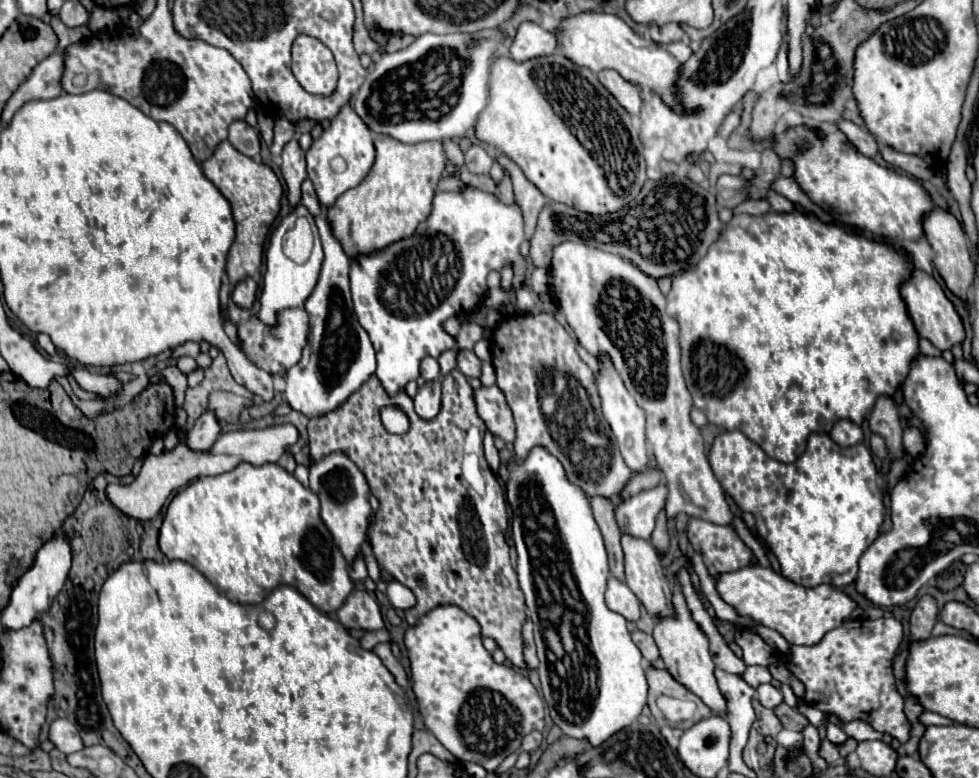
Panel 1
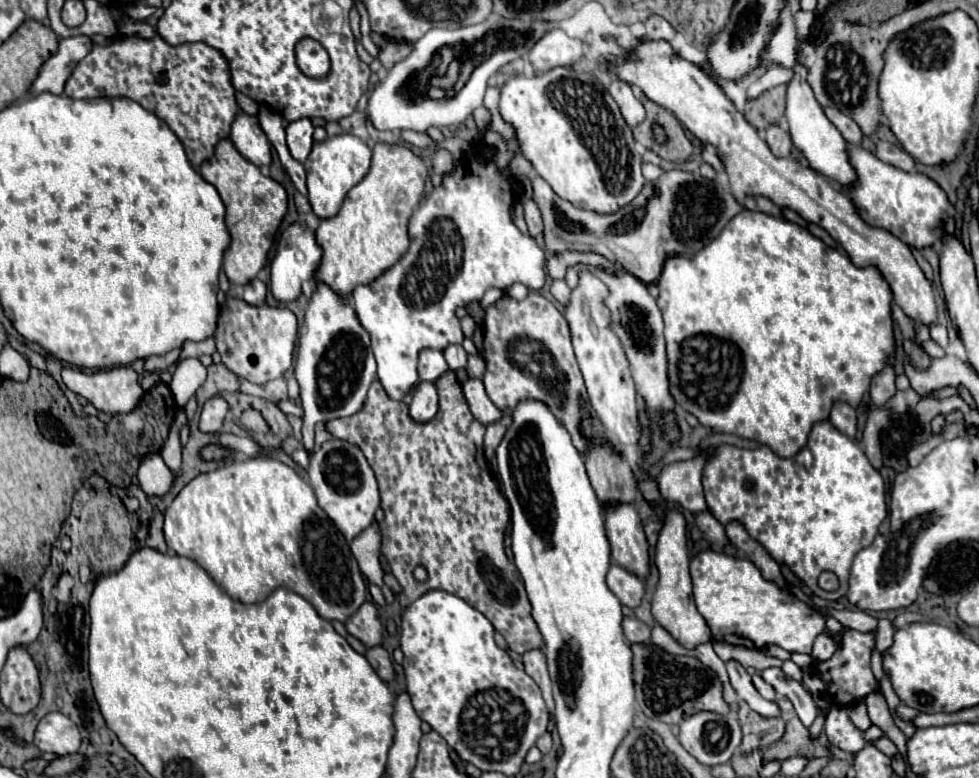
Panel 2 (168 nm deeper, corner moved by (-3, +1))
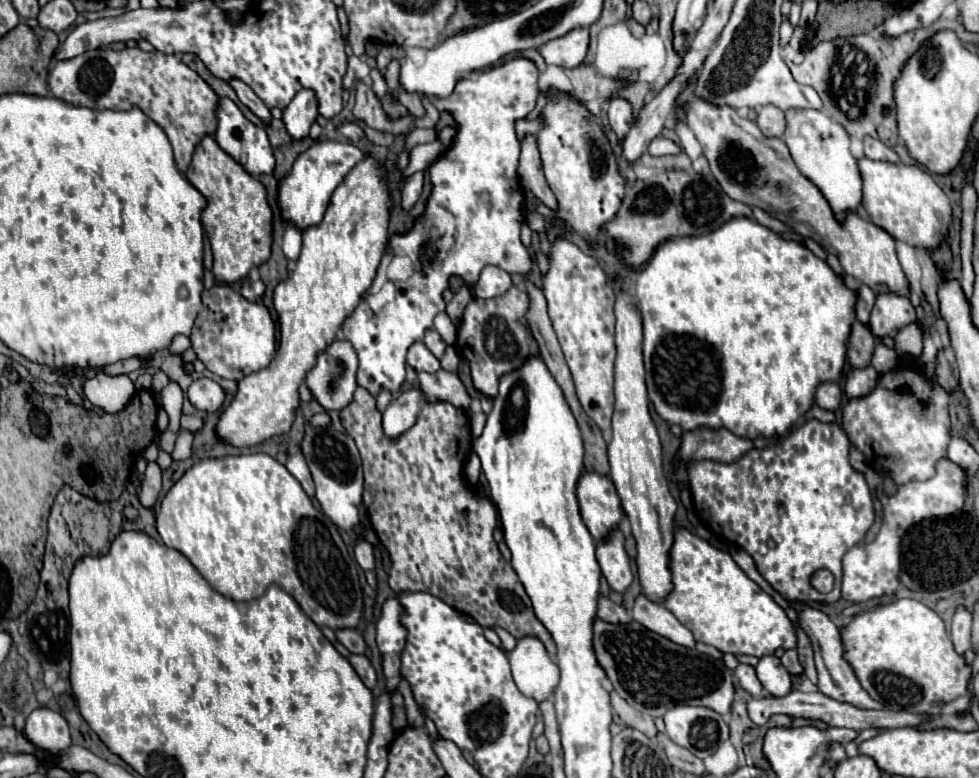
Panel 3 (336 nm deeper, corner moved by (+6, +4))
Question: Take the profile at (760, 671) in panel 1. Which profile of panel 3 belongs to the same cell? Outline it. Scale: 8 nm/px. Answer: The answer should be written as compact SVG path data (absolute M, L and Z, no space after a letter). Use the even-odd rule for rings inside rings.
M776 655L762 657L756 665L756 675L758 675L760 683L764 685L764 689L768 693L772 693L774 697L782 697L792 691L790 673L784 669L784 665L780 663L780 659Z

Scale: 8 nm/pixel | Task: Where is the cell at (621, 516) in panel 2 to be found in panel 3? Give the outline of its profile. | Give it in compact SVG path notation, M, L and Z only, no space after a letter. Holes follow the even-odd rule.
M584 469L576 481L576 497L582 521L596 541L602 541L608 531L618 527L624 511L610 477Z

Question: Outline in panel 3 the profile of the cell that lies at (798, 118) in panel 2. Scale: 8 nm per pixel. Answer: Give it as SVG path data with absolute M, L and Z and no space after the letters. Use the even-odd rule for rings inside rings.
M790 109L786 111L784 141L800 173L818 187L840 223L848 213L858 213L862 207L862 179L858 161L850 153L850 137L840 123L818 109Z

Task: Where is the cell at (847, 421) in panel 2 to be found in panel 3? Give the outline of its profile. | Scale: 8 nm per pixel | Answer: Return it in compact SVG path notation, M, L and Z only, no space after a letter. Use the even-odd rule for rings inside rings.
M820 383L816 389L816 397L814 401L826 409L826 411L834 411L842 405L842 389L838 383Z

